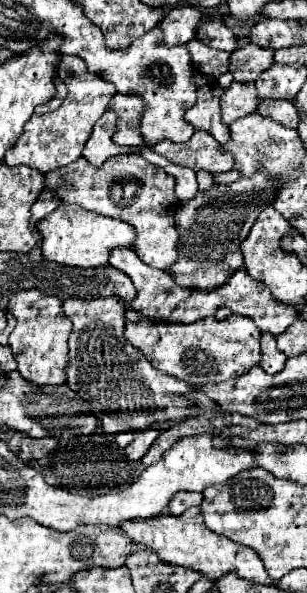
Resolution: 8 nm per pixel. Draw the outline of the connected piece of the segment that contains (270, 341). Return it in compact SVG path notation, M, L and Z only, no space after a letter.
M269 332L261 334L261 362L259 362L261 368L267 374L281 372L281 368L285 366L285 360L287 360L287 356L283 352L279 352L275 346L275 336L271 336Z

